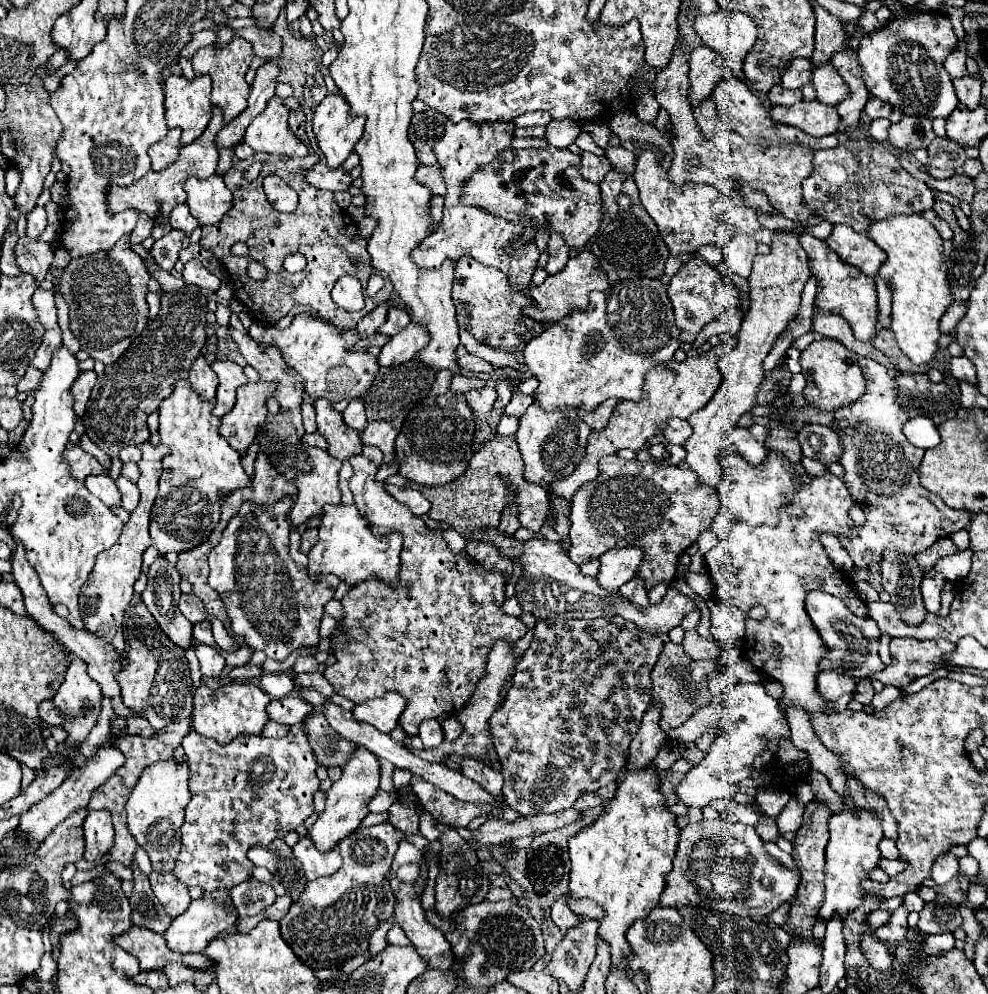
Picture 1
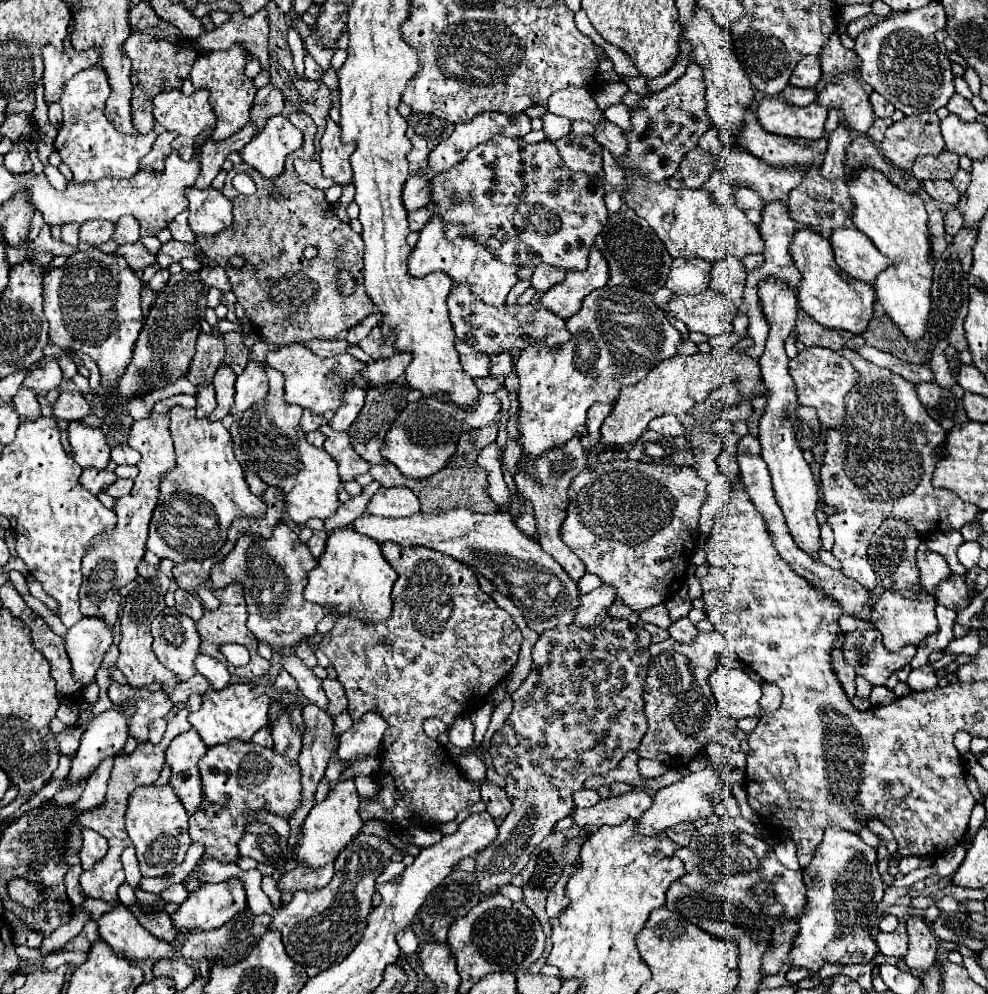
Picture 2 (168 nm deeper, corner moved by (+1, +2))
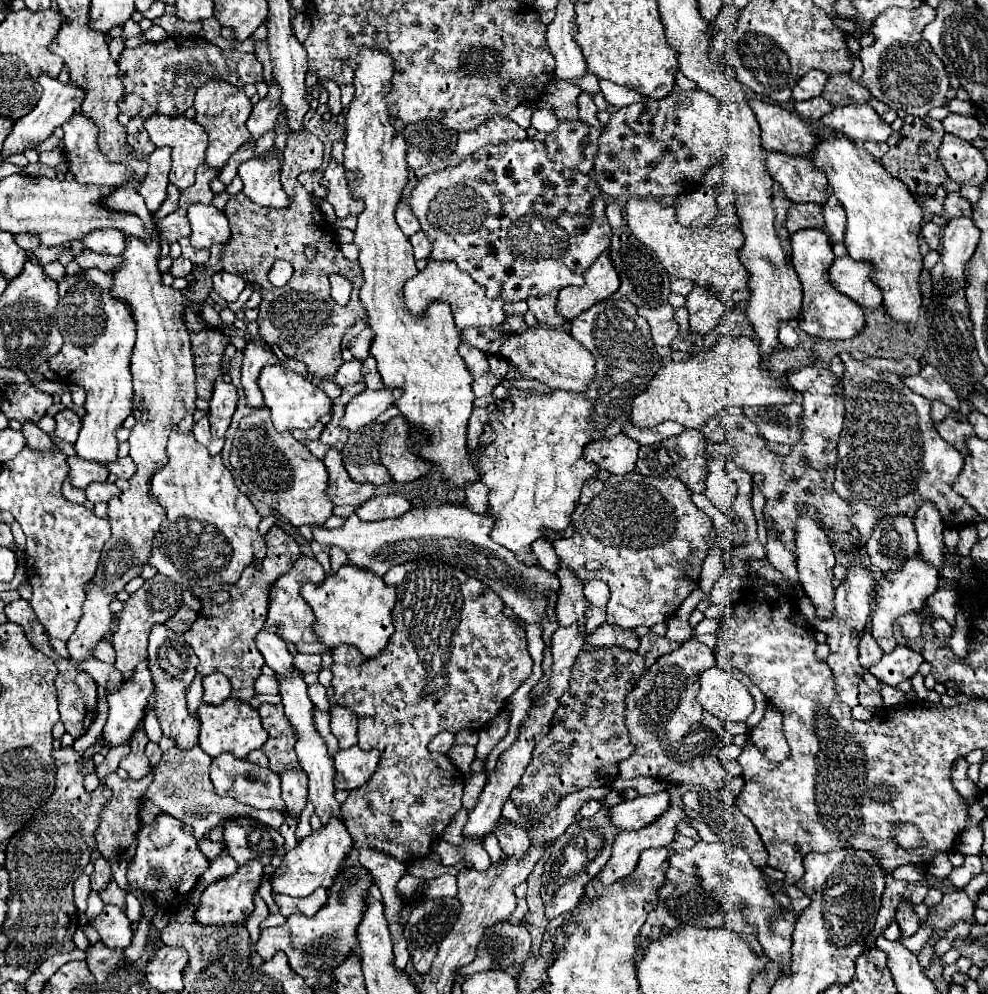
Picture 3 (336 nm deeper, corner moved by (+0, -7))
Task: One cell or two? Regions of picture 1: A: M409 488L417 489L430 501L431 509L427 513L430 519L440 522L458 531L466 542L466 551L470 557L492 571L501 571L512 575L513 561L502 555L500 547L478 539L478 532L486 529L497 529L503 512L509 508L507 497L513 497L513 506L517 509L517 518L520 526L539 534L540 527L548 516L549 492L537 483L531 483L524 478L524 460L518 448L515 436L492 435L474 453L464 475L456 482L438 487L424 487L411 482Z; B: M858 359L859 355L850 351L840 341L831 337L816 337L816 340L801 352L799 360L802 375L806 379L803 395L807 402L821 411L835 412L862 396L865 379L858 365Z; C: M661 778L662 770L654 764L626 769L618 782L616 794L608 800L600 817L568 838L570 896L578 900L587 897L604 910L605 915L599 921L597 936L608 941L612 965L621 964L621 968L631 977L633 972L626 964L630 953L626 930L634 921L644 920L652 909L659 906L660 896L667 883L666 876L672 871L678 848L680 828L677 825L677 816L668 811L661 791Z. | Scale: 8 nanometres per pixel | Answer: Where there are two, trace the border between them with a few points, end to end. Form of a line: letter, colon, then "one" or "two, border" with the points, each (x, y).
A: one
B: one
C: one

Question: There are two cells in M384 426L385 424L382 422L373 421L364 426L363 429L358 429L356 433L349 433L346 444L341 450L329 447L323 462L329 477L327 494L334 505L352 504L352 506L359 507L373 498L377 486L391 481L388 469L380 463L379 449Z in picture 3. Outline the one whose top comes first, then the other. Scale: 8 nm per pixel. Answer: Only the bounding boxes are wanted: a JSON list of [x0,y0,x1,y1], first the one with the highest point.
[[341,421,391,487],[323,447,377,507]]

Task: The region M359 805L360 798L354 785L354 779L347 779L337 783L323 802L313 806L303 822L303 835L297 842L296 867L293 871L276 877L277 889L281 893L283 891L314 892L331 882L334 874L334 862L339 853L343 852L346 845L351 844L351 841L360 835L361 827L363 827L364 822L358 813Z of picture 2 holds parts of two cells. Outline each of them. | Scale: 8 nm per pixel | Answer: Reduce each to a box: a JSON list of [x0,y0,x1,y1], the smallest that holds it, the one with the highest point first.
[[296,779,364,871],[277,862,334,893]]

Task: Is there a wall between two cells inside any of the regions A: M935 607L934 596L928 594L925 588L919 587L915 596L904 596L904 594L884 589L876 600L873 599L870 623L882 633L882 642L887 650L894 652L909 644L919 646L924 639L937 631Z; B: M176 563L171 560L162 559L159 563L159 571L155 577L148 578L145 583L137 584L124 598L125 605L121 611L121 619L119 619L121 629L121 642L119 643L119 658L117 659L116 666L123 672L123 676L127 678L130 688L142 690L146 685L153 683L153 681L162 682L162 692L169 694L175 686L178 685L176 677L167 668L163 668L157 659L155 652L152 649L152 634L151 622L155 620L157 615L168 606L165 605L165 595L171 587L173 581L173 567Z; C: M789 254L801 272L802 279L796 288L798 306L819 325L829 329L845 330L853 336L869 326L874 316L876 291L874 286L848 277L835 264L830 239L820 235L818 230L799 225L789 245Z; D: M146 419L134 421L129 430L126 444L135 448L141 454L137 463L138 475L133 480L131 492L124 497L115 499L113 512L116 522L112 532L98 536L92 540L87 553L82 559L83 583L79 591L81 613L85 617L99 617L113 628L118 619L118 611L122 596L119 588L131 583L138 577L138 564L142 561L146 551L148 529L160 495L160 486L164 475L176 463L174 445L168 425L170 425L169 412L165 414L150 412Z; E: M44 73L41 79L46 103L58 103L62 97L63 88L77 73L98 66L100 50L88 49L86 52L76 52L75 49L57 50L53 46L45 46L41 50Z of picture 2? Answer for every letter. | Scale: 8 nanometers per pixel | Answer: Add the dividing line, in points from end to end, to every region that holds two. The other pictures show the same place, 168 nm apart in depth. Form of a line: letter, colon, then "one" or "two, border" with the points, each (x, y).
A: one
B: one
C: one
D: one
E: one

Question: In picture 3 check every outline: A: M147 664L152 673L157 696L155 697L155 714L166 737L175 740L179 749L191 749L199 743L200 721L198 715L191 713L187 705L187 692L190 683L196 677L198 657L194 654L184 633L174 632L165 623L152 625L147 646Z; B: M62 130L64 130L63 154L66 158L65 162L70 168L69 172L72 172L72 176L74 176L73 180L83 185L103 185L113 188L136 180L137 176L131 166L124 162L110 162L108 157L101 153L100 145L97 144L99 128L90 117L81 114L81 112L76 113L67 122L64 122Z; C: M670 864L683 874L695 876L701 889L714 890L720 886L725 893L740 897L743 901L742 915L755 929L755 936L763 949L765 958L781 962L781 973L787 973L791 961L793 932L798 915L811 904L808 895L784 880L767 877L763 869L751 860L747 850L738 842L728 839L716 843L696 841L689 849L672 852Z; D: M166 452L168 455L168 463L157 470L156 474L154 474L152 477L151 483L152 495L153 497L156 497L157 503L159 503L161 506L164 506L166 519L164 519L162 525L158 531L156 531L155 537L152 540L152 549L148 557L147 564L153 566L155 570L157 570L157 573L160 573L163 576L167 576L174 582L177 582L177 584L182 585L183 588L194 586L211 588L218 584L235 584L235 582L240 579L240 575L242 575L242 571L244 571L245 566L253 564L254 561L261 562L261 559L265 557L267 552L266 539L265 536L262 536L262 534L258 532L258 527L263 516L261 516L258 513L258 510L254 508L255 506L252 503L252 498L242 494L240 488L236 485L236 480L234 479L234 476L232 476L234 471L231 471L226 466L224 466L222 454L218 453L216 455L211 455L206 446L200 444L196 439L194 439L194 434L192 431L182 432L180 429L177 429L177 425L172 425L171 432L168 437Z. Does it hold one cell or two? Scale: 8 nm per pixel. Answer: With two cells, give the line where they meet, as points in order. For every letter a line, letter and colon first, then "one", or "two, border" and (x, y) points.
A: one
B: one
C: one
D: one

